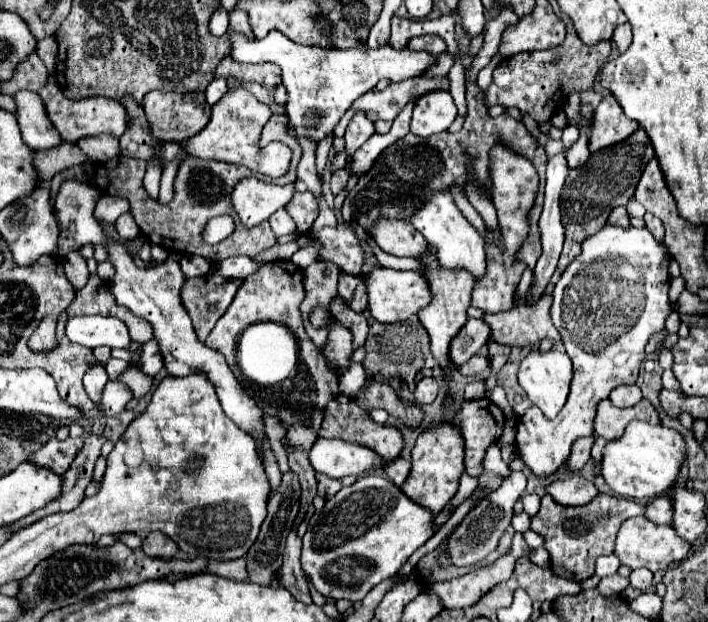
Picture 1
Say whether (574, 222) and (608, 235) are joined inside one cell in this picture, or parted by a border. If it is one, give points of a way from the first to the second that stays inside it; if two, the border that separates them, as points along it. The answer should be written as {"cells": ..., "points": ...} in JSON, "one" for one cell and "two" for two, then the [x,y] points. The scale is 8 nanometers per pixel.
{"cells":"two","points":[[558,281],[566,267],[578,258],[584,239],[595,235],[607,223]]}

